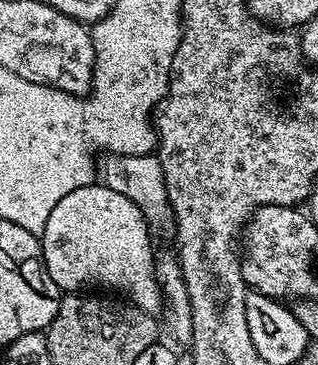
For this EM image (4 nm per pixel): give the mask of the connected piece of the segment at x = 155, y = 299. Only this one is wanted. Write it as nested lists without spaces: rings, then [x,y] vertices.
[[[95,183],[77,188],[64,195],[56,207],[52,209],[40,235],[42,261],[45,263],[49,277],[66,293],[79,292],[82,287],[94,284],[102,285],[108,291],[129,297],[131,304],[151,315],[163,308],[162,289],[155,275],[155,254],[152,255],[148,222],[144,214],[122,192],[112,191],[104,183]]]

